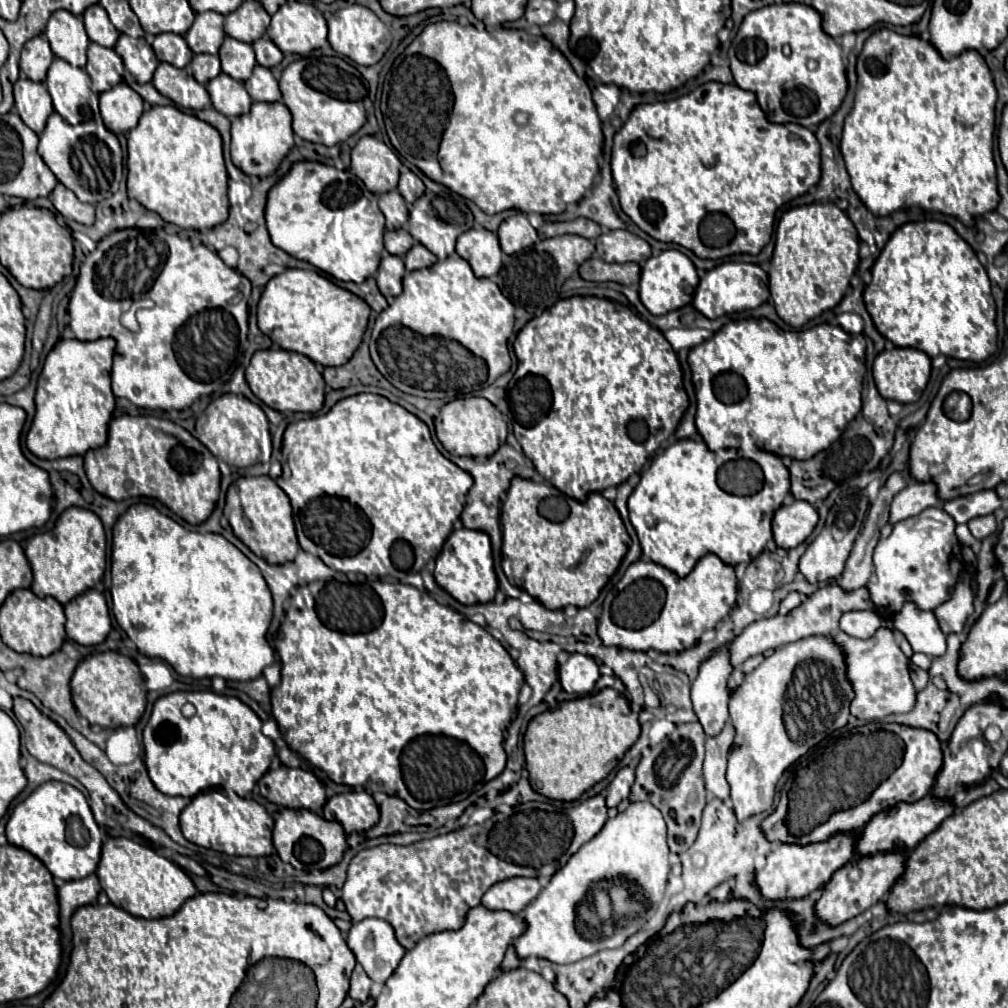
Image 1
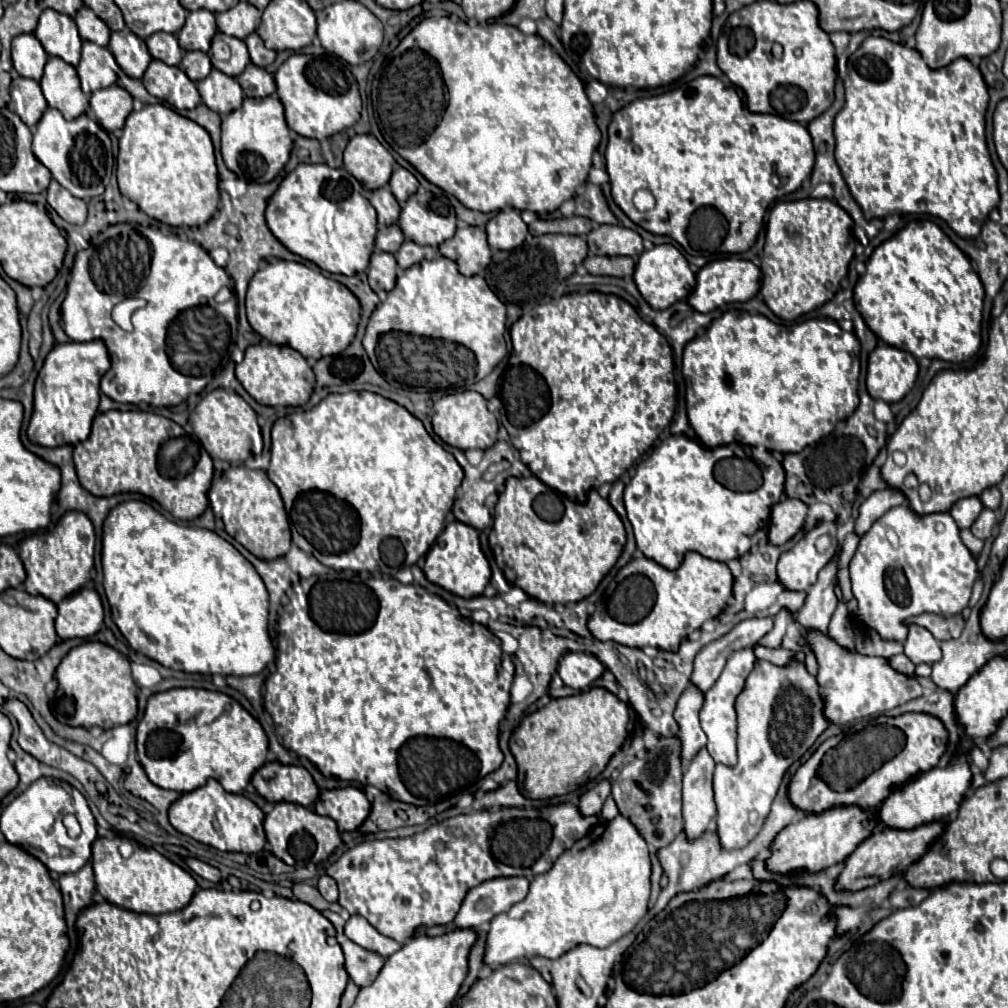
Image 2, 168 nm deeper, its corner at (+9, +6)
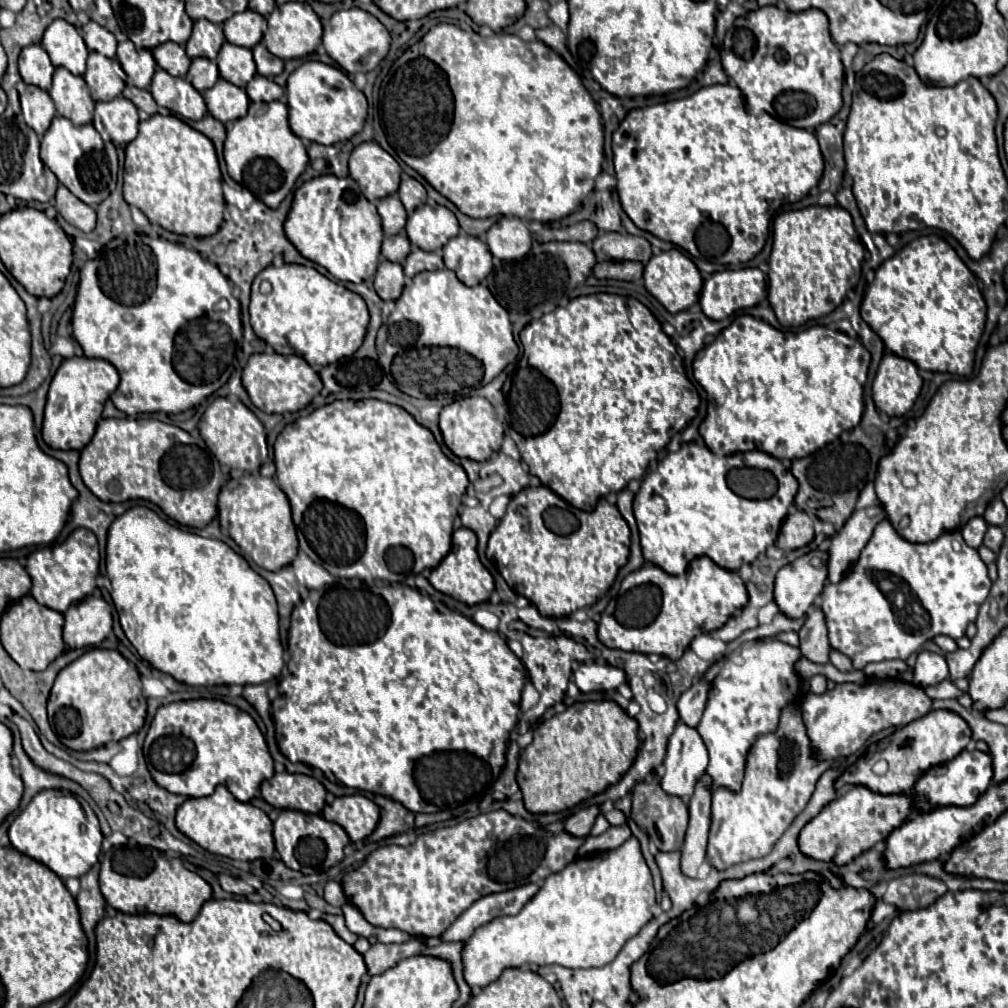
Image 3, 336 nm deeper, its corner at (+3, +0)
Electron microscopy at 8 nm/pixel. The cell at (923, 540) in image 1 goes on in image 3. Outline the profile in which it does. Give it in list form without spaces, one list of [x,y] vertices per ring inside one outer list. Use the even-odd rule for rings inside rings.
[[[889,520],[877,524],[869,544],[863,548],[857,564],[839,584],[825,586],[821,598],[821,608],[827,616],[829,642],[831,648],[847,654],[853,660],[857,670],[863,670],[869,662],[881,660],[905,660],[909,654],[919,652],[925,642],[937,634],[949,638],[961,638],[967,630],[967,624],[977,618],[979,606],[985,602],[991,590],[991,580],[987,576],[987,564],[979,558],[977,550],[967,546],[959,530],[945,532],[937,540],[913,544],[903,540]],[[953,542],[959,542],[961,548],[955,550]]]

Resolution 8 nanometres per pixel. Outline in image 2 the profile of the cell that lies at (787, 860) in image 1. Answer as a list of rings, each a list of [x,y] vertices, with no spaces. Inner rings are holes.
[[[833,806],[821,814],[805,814],[795,824],[783,828],[773,844],[773,854],[767,860],[767,868],[777,874],[787,872],[821,872],[833,864],[847,860],[847,856],[871,836],[877,826],[875,810],[861,810],[859,806]]]

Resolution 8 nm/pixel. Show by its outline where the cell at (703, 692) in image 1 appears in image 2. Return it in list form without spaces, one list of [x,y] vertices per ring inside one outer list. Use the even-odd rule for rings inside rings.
[[[689,684],[679,702],[677,702],[677,708],[675,708],[675,722],[679,726],[679,732],[677,732],[677,738],[681,742],[681,766],[687,768],[689,762],[697,756],[697,752],[705,746],[707,738],[705,738],[705,732],[699,724],[699,710],[703,706],[703,694],[693,686]]]

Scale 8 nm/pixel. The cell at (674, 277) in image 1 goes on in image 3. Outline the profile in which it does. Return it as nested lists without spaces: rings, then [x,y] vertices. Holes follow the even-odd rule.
[[[677,248],[661,252],[659,256],[653,256],[649,260],[649,264],[645,266],[645,288],[647,292],[657,298],[667,312],[675,314],[681,312],[683,308],[689,308],[691,304],[695,304],[701,296],[701,288],[703,288],[703,278],[697,270],[697,266]]]

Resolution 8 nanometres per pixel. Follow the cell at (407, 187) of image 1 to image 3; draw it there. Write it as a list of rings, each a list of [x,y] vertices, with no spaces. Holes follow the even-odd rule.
[[[403,176],[397,194],[399,194],[399,198],[401,198],[401,202],[403,202],[403,206],[405,206],[405,210],[407,210],[409,214],[411,214],[419,204],[423,204],[423,202],[427,200],[427,192],[425,192],[423,184],[419,184],[419,182],[417,182],[415,178],[411,178],[411,176]]]

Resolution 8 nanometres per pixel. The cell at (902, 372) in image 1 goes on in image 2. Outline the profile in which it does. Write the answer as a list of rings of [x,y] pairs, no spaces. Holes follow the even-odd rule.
[[[877,346],[869,354],[867,392],[887,404],[899,402],[915,384],[917,360],[893,346]]]

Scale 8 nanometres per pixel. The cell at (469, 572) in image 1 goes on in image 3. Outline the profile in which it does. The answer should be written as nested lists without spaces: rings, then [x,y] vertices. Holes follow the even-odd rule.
[[[459,528],[453,532],[453,540],[451,540],[451,550],[449,554],[441,560],[441,564],[437,568],[431,570],[429,574],[429,582],[433,584],[433,588],[437,588],[443,594],[453,596],[459,602],[465,602],[469,606],[475,604],[483,604],[489,602],[489,596],[495,588],[493,576],[489,574],[489,570],[481,564],[479,554],[477,554],[477,536],[469,530],[469,528]]]

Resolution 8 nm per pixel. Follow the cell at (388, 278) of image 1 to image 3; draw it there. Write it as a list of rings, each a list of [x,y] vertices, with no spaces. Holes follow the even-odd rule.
[[[381,260],[377,274],[375,274],[375,290],[383,300],[397,300],[401,296],[405,284],[405,274],[401,264]]]

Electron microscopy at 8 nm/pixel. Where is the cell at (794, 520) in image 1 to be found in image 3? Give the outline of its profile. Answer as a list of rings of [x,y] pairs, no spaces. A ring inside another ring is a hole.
[[[793,510],[781,526],[777,546],[783,550],[795,550],[811,540],[813,540],[813,520],[805,512]]]

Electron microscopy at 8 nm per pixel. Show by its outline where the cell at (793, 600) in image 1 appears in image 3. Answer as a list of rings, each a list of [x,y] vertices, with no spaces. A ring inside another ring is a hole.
[[[775,638],[755,640],[741,646],[741,660],[727,660],[715,676],[709,700],[697,732],[709,750],[707,774],[713,778],[713,790],[719,786],[739,790],[743,780],[745,758],[757,736],[777,728],[779,712],[787,702],[803,700],[801,678],[795,674],[795,660],[801,656],[799,648],[783,644]]]

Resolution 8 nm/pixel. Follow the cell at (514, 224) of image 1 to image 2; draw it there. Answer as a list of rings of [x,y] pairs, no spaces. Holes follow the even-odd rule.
[[[505,208],[487,222],[487,240],[493,250],[515,250],[525,242],[527,224],[513,208]]]

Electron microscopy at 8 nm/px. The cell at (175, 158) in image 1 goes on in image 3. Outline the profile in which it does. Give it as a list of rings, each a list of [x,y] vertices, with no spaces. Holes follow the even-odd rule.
[[[151,116],[139,124],[137,138],[125,148],[125,200],[169,232],[185,236],[215,234],[225,210],[215,146],[177,116]]]

